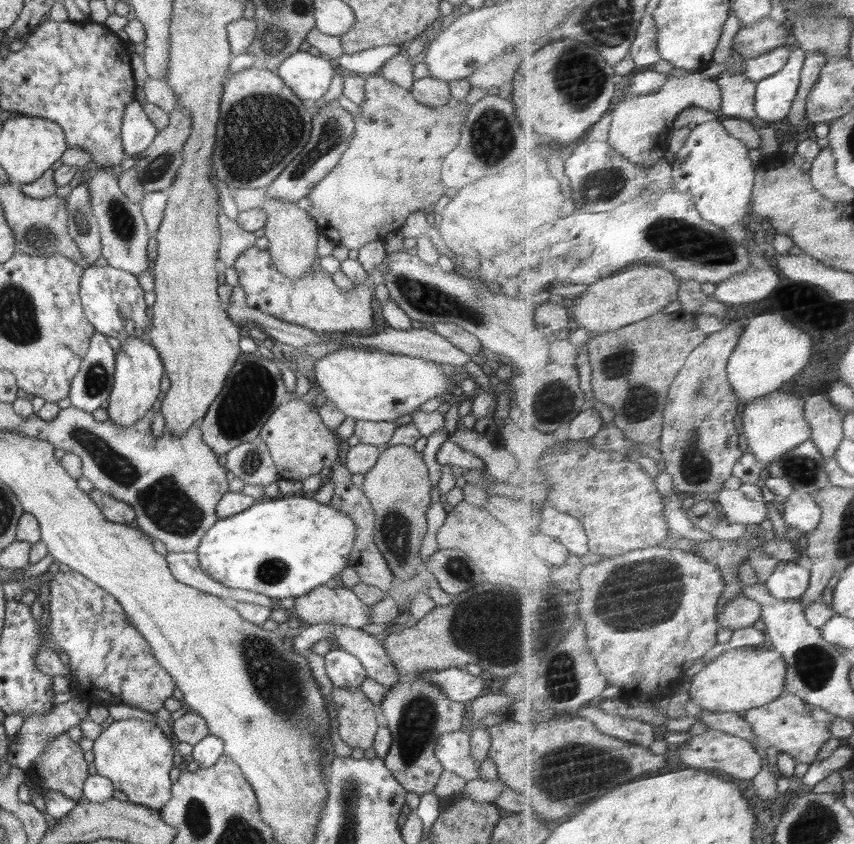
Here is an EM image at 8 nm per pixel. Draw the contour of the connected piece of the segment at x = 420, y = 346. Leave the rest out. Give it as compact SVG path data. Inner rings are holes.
M386 326L374 335L363 335L359 337L357 334L345 334L344 338L338 338L336 342L340 344L355 344L356 346L372 346L377 350L385 353L408 355L415 358L424 358L424 360L432 360L439 364L450 365L452 367L461 368L466 363L471 363L468 357L459 348L456 348L449 340L440 336L437 332L431 332L428 329L413 328L408 330L396 330L395 328Z

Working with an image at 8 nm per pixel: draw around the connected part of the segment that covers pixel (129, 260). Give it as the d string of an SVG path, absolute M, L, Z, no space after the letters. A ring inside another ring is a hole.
M102 167L96 175L88 179L91 207L99 224L102 250L101 254L108 265L140 276L145 270L150 270L152 262L148 259L146 247L149 234L144 220L141 203L132 202L119 187L118 179L113 175L112 168Z

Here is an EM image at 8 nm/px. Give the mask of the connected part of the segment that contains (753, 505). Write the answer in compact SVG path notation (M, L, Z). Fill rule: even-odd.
M724 489L718 498L727 520L738 524L762 524L770 517L766 502L754 501L740 489Z

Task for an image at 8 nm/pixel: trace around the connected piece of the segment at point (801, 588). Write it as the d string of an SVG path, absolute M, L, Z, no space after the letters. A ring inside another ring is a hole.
M781 562L766 585L780 600L801 600L811 587L811 578L808 562Z

